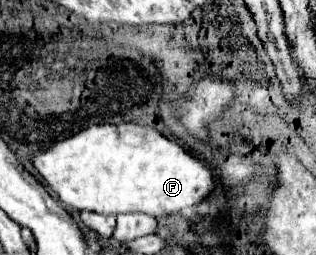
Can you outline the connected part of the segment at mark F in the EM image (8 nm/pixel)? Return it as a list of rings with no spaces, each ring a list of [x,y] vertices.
[[[138,123],[92,125],[36,155],[34,167],[64,205],[106,215],[172,215],[204,201],[216,189],[212,171],[198,157],[154,127]]]

